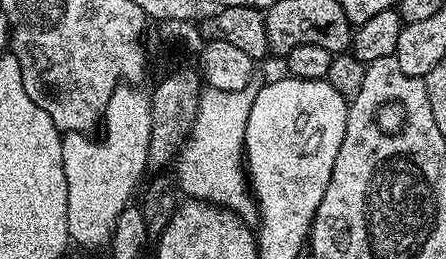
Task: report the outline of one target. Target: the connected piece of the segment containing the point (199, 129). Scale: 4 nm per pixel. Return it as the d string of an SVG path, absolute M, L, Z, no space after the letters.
M252 85L241 90L205 88L200 94L195 123L177 156L174 172L177 186L187 198L235 211L250 225L259 222L259 212L246 182L243 160L246 121L256 92L257 88Z

